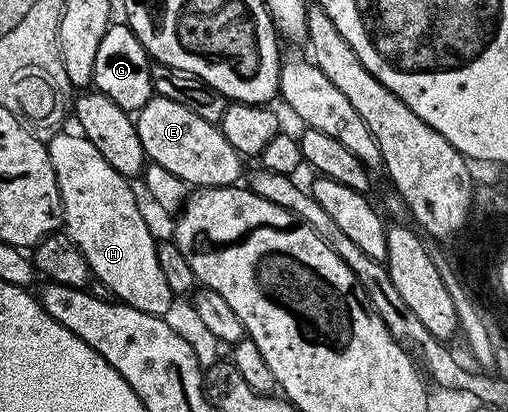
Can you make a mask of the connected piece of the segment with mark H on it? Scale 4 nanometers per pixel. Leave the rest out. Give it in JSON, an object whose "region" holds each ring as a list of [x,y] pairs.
{"region":[[[58,132],[56,135],[53,136],[57,136],[58,137],[53,137],[53,138],[48,138],[47,141],[47,148],[49,151],[49,158],[51,159],[51,167],[53,168],[53,170],[55,171],[55,179],[57,180],[57,186],[59,187],[59,195],[61,196],[61,219],[63,222],[63,229],[64,232],[69,234],[69,237],[71,238],[71,240],[73,240],[73,242],[75,244],[77,244],[77,246],[79,247],[79,251],[83,251],[83,255],[85,256],[85,258],[87,259],[87,263],[89,264],[89,271],[90,274],[92,274],[92,276],[94,278],[97,277],[99,280],[102,281],[103,284],[106,285],[107,288],[110,289],[112,294],[112,296],[114,298],[116,298],[116,300],[118,302],[124,303],[126,305],[130,305],[131,307],[135,307],[136,309],[138,309],[139,311],[143,311],[144,313],[150,313],[151,315],[155,315],[156,317],[160,317],[162,315],[168,314],[168,309],[172,307],[173,305],[173,301],[175,301],[175,295],[174,293],[171,291],[171,287],[167,287],[167,279],[163,279],[163,271],[162,269],[159,268],[159,259],[157,258],[157,241],[155,240],[155,236],[153,237],[153,233],[151,230],[149,230],[149,225],[147,222],[145,222],[145,217],[143,214],[141,214],[141,209],[139,206],[137,206],[137,197],[135,194],[133,194],[133,189],[130,184],[130,182],[127,180],[126,177],[124,177],[123,175],[119,175],[119,171],[115,171],[115,167],[111,167],[111,163],[107,163],[107,159],[103,159],[103,155],[99,155],[99,151],[95,151],[95,147],[93,146],[93,144],[91,142],[89,142],[89,140],[83,136],[78,135],[76,132],[73,133],[61,133]]]}

